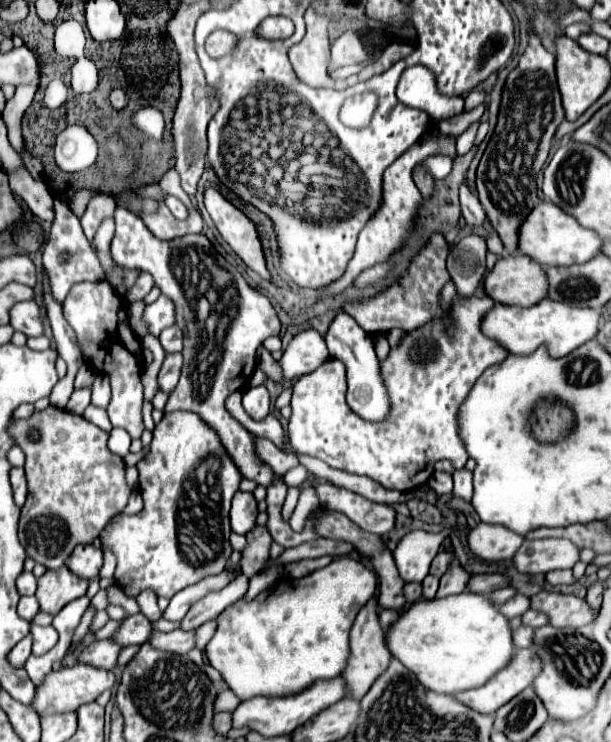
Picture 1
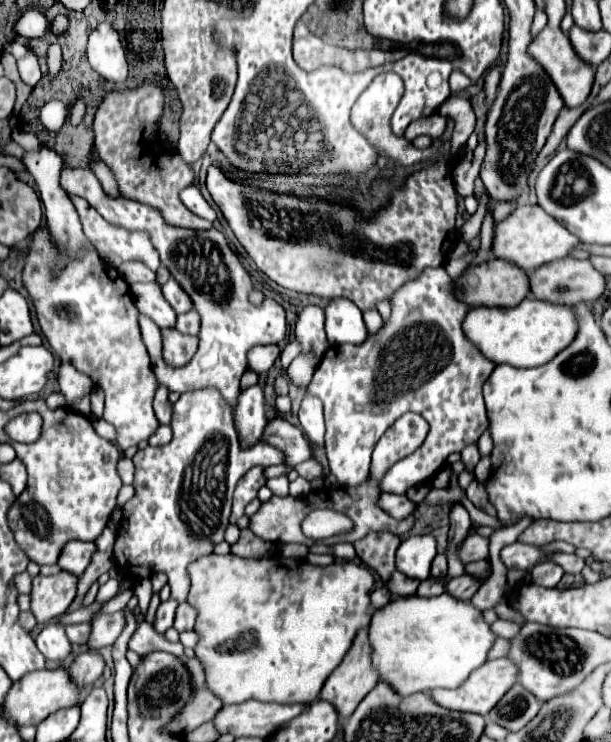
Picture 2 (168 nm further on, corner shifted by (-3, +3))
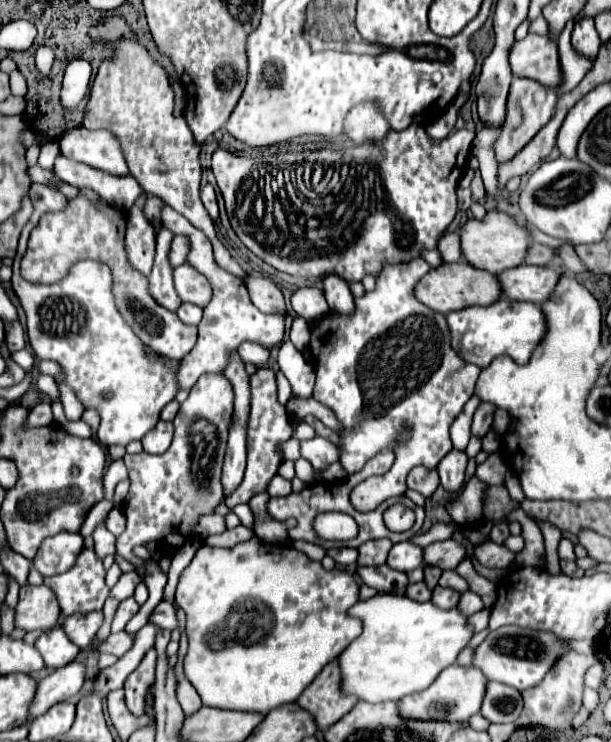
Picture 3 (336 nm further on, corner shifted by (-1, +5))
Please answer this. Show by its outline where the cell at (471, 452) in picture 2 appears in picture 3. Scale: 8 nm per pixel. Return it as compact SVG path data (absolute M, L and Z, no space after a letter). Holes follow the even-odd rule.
M482 402L480 408L474 412L474 418L472 418L472 436L476 438L484 438L492 426L492 414L494 414L494 406L488 404L488 402Z

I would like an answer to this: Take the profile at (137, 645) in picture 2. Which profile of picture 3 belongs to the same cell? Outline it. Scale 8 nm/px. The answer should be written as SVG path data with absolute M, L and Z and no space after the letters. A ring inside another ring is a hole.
M118 632L118 634L110 634L104 644L94 642L94 648L96 648L98 652L108 652L108 654L122 656L122 654L126 654L126 652L132 648L132 644L134 644L134 634Z

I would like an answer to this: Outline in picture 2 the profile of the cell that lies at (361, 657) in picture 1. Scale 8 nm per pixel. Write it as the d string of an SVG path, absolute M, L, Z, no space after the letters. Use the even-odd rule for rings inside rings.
M362 628L350 650L346 652L346 656L342 658L342 662L338 664L338 668L328 676L328 680L324 682L324 688L320 690L320 700L326 700L330 704L334 704L334 708L338 708L338 718L344 722L354 710L356 706L364 700L364 696L378 684L378 674L374 672L372 664L370 664L370 644L368 644L368 632Z

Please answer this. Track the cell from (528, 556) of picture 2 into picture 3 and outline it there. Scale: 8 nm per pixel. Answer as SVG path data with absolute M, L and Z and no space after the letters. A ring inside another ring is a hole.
M486 542L474 550L474 556L480 560L482 566L488 568L508 568L516 560L516 552L508 550L504 544Z

